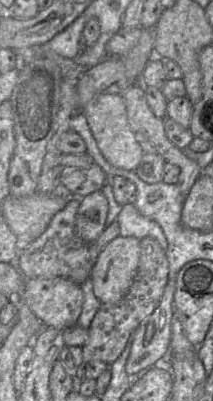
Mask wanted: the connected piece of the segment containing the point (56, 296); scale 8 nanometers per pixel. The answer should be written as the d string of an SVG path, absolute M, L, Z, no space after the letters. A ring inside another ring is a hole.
M65 278L27 279L24 302L45 327L64 331L79 320L83 291Z

